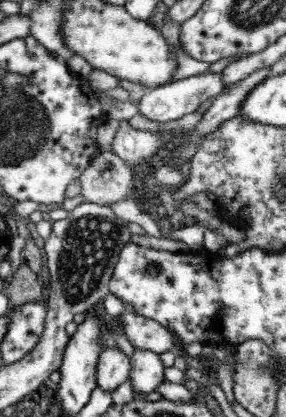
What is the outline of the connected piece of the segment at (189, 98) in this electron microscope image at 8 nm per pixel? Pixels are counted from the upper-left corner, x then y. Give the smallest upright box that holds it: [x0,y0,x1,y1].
[137,73,225,122]

